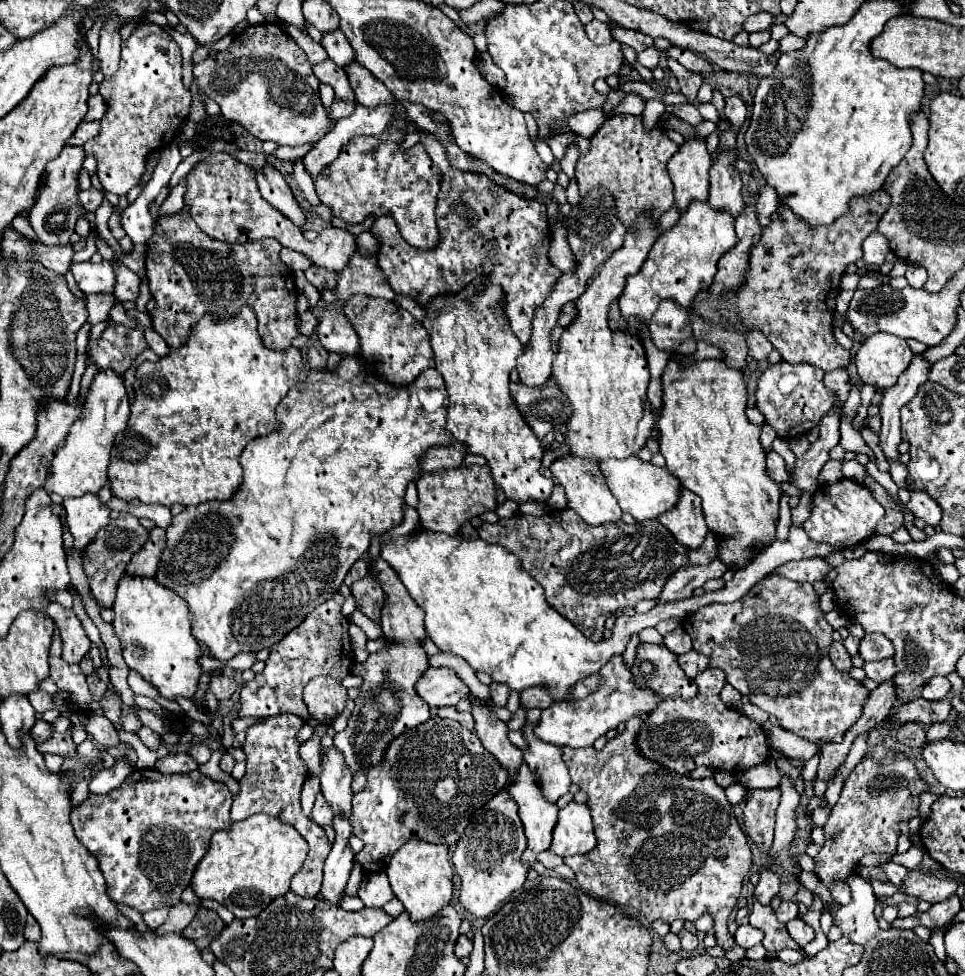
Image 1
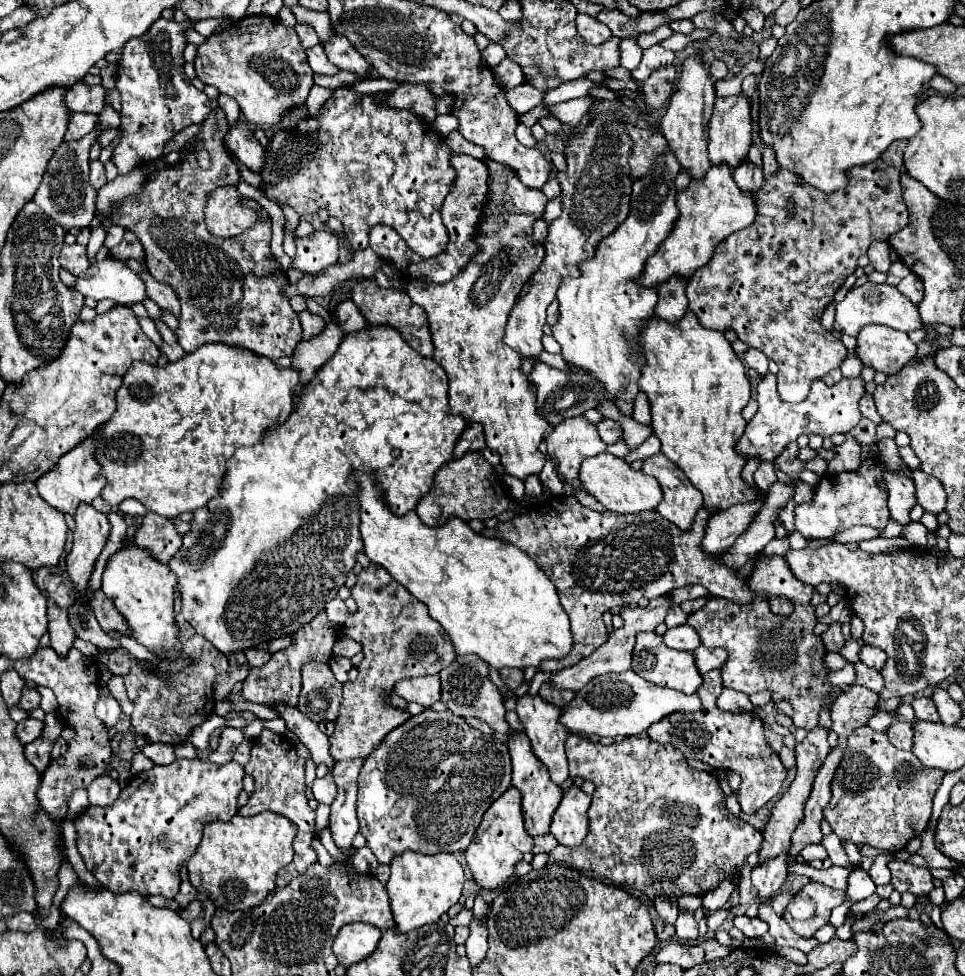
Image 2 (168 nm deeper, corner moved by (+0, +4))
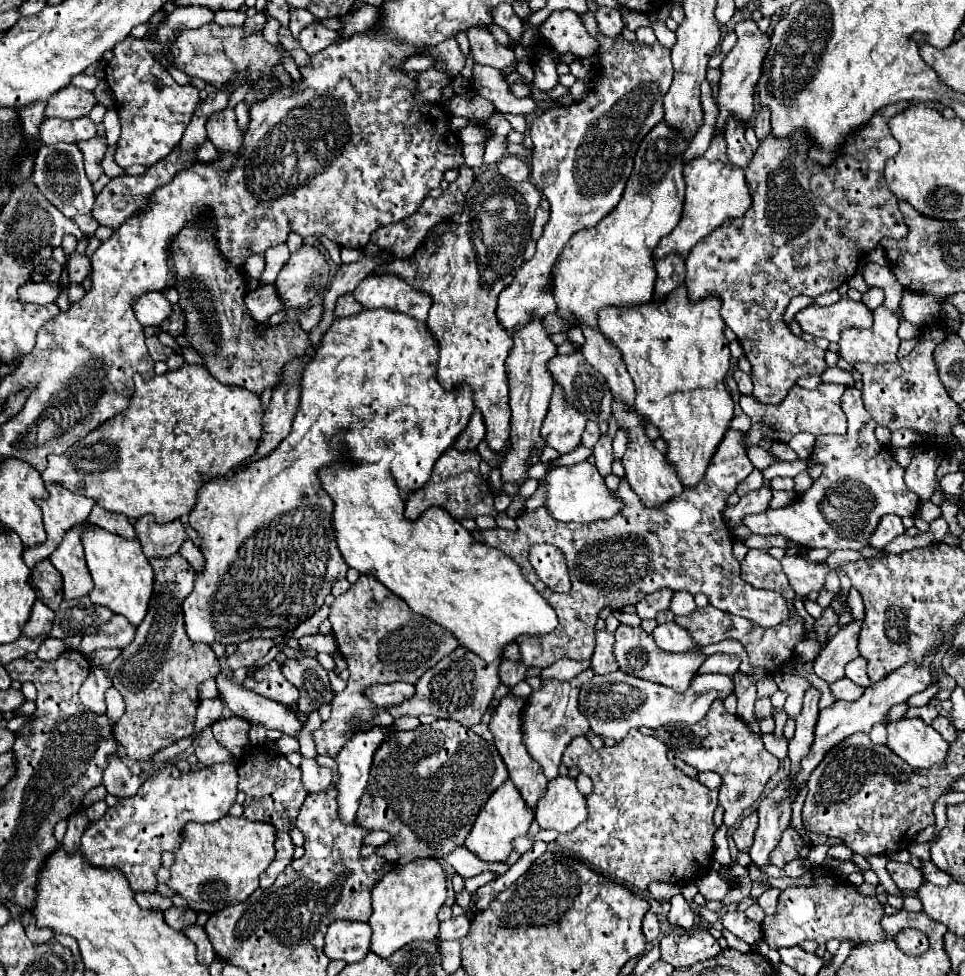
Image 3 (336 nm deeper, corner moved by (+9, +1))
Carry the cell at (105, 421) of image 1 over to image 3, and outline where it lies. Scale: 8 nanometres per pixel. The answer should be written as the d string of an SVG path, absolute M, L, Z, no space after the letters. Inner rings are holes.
M44 484L48 490L48 498L38 500L38 506L44 514L44 528L48 534L48 540L44 544L38 544L36 548L24 550L24 562L32 568L32 564L48 558L58 544L62 542L62 536L76 524L82 524L88 520L88 514L94 506L94 500L70 492L62 484Z

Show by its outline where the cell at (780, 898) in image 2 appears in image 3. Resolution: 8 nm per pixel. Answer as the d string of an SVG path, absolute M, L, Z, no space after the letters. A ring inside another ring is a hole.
M770 888L770 890L766 890L766 892L764 892L764 894L758 898L758 904L762 906L762 910L764 910L768 916L776 912L778 894L780 894L780 890L776 890L776 888Z

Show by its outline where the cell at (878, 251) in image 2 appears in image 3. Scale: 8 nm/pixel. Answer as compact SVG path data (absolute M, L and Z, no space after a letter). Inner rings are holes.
M868 262L864 266L862 276L864 276L864 280L866 280L868 286L880 286L880 288L884 288L884 294L886 294L884 308L888 308L894 314L898 314L900 294L902 294L904 288L900 288L896 276L892 276L892 270L888 266L878 266L874 262Z

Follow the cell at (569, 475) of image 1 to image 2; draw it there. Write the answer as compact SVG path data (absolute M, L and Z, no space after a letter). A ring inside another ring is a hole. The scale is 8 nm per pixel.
M577 415L571 417L569 421L561 421L561 425L555 425L553 431L545 437L545 445L547 445L547 453L551 459L557 459L557 473L565 485L565 493L571 493L575 489L581 489L581 483L577 479L579 467L581 463L597 453L603 453L607 449L607 445L597 437L597 427L585 419L585 415Z

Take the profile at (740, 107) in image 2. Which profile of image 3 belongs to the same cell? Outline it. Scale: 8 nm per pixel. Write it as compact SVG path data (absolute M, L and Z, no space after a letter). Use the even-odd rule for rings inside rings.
M746 20L746 22L738 22L734 28L738 42L736 46L728 52L728 56L724 58L720 70L722 70L722 78L718 82L718 118L716 118L716 126L714 126L714 136L722 134L726 128L728 118L736 118L740 124L748 124L748 118L754 112L754 88L756 88L756 80L760 78L760 68L762 68L762 60L770 48L770 38L764 36L754 20Z

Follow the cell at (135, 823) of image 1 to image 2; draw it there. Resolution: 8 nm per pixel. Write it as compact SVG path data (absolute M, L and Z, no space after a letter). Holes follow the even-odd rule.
M177 759L165 767L135 775L111 807L89 807L75 819L77 849L87 869L97 881L113 891L137 891L143 897L165 895L173 899L179 893L179 867L189 861L203 837L203 827L211 821L229 821L237 813L237 797L243 791L245 771L237 761L213 765L207 759Z

